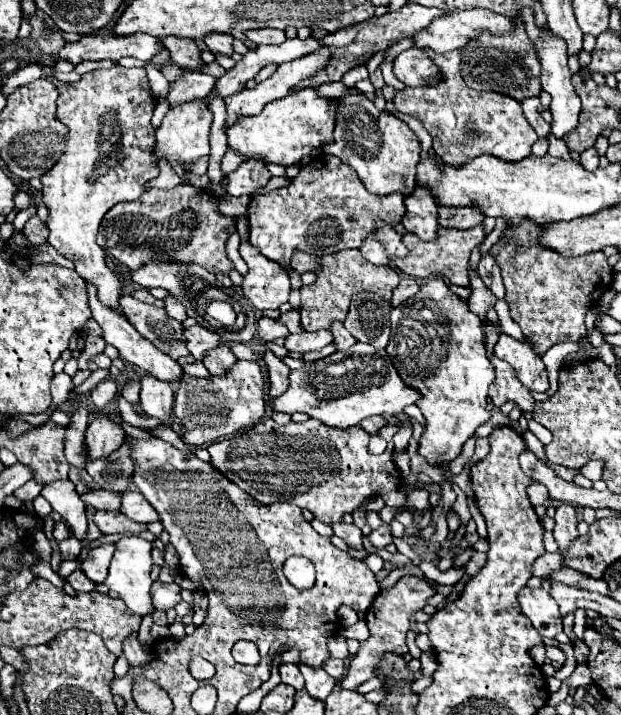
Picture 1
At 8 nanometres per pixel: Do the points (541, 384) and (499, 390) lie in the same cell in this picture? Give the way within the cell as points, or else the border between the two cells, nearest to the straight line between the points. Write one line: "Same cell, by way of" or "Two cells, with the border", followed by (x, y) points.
Two cells, with the border (494, 355), (508, 362), (514, 368), (521, 384), (531, 391)

